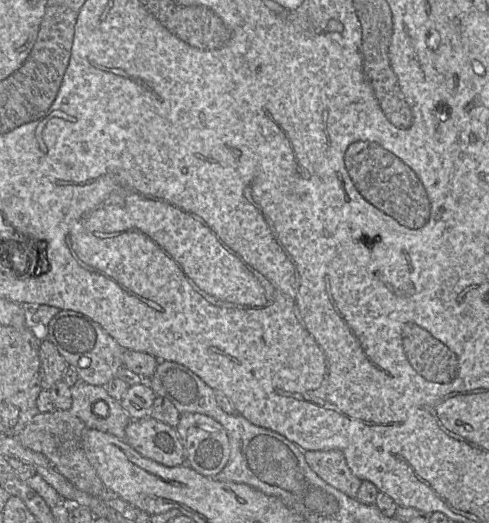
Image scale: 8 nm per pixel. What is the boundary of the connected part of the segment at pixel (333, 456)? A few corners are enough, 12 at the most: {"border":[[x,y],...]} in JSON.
{"border":[[340,450],[305,451],[311,470],[351,498],[362,481]]}

